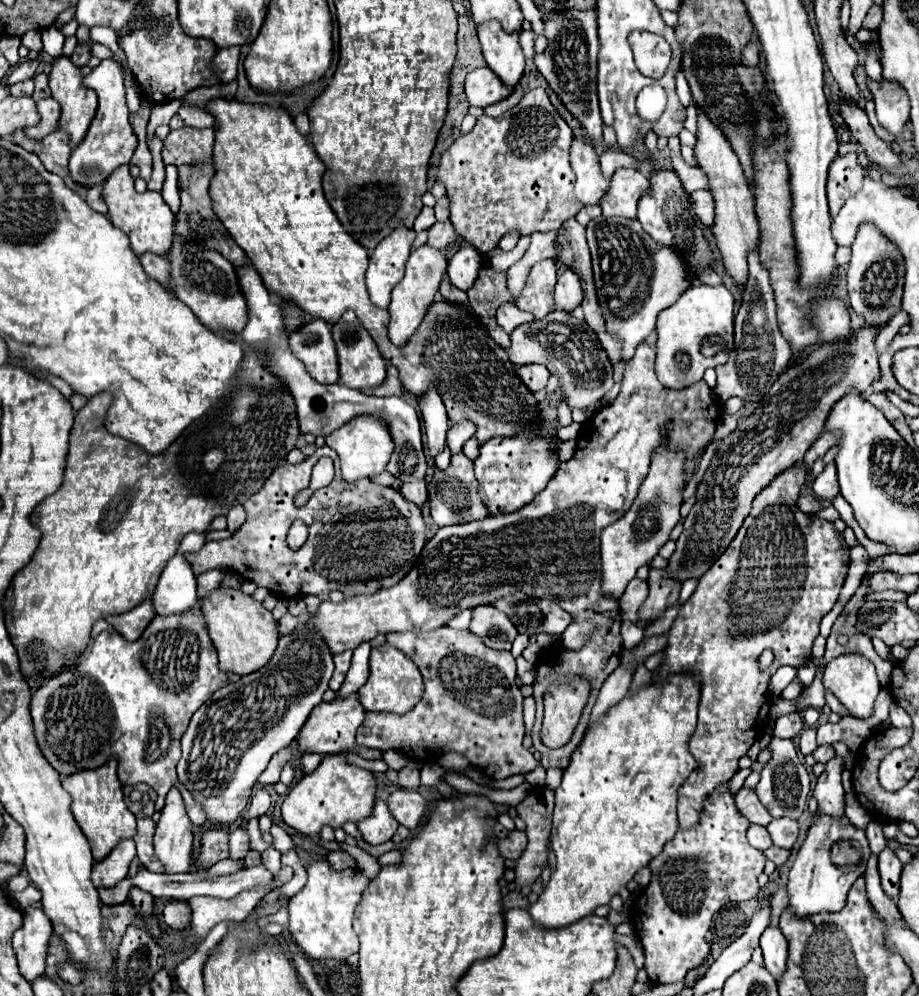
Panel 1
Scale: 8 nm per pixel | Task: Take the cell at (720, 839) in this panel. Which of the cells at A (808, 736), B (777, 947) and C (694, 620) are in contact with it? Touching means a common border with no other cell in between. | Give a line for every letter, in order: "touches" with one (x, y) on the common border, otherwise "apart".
A: apart
B: apart
C: touches (701, 807)

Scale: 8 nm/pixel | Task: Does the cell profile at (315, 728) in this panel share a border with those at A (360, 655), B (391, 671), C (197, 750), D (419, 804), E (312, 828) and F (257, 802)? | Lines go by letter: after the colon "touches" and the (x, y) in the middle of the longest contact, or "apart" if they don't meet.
A: touches (345, 697)
B: touches (360, 702)
C: touches (306, 720)
D: apart
E: touches (334, 753)
F: apart

